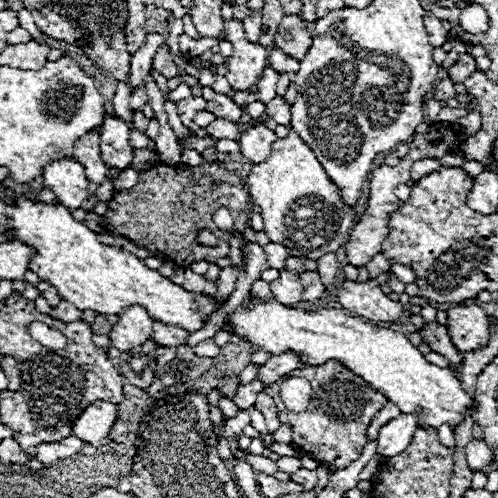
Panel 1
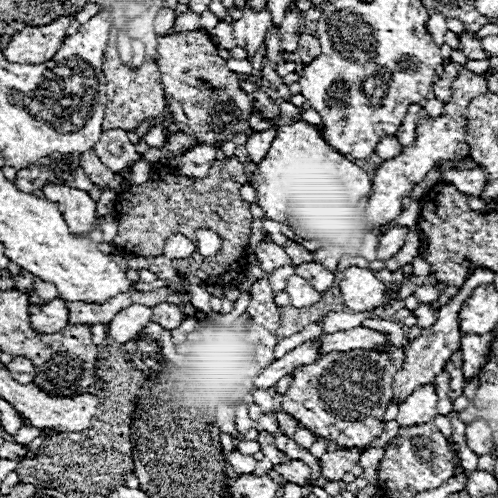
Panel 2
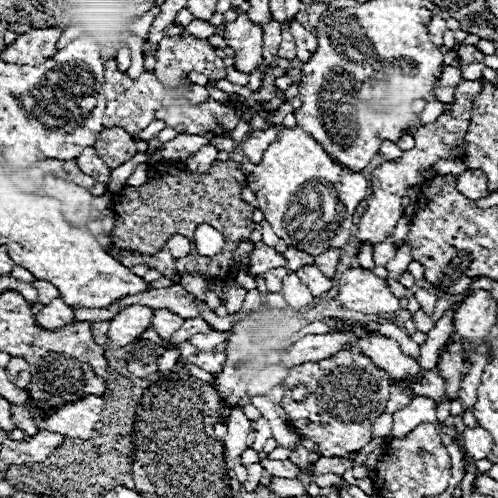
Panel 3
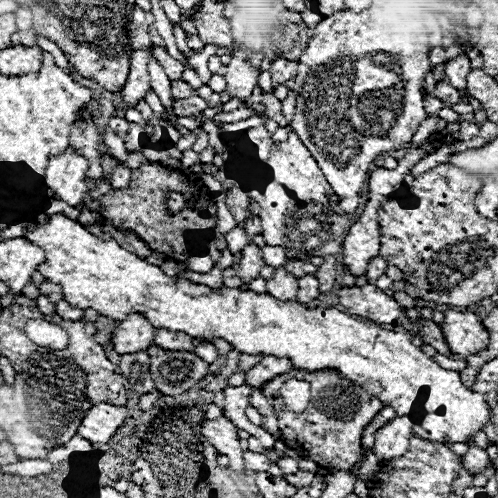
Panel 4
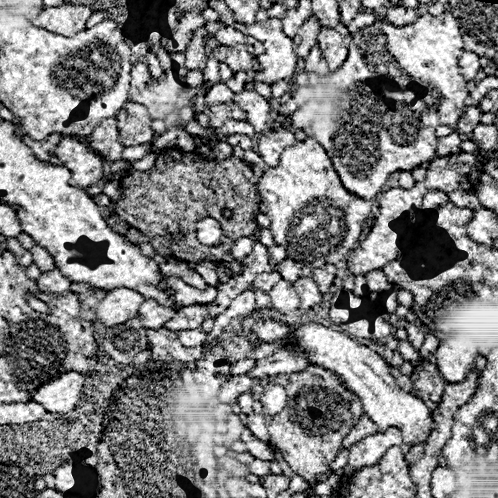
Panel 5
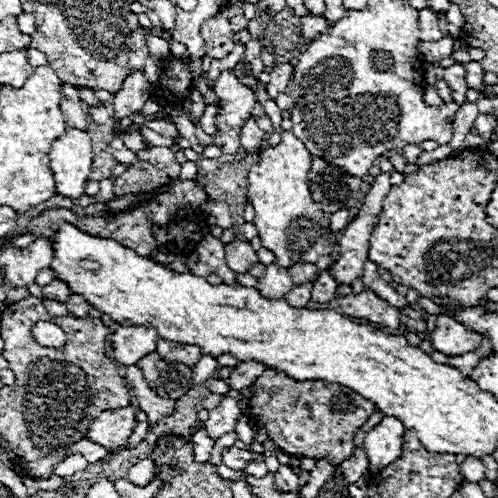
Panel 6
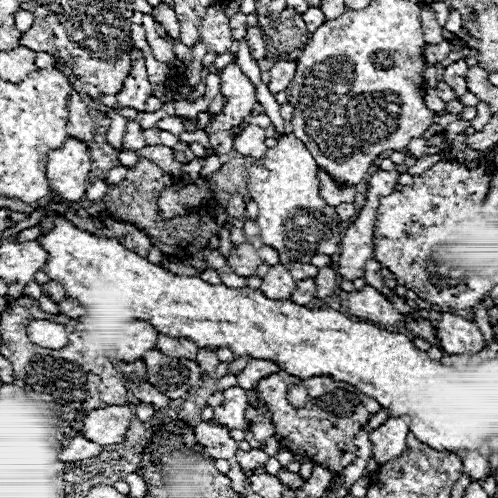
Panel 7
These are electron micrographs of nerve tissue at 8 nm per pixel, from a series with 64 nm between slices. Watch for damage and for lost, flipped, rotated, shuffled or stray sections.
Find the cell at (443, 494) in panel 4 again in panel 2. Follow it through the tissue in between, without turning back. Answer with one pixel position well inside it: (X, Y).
(418, 460)

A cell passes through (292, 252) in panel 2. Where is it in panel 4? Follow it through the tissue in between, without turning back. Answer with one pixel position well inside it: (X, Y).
(298, 268)

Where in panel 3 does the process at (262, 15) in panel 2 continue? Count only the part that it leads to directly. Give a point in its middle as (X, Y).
(243, 36)

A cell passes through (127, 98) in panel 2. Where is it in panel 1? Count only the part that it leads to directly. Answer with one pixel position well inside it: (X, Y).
(139, 121)

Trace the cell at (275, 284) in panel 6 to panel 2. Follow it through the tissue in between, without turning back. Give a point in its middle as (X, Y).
(303, 295)

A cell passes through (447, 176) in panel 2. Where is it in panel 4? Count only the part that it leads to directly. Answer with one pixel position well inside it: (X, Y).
(487, 201)

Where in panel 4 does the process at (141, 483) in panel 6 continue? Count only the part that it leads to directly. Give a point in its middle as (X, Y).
(135, 493)

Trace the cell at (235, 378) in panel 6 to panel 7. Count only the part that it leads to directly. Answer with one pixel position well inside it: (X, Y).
(258, 369)

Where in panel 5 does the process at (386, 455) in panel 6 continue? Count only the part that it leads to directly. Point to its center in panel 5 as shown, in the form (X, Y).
(372, 449)

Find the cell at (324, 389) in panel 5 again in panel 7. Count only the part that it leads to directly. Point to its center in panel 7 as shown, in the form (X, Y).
(325, 431)

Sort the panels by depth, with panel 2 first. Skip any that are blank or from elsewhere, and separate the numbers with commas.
2, 3, 5, 1, 4, 7, 6

